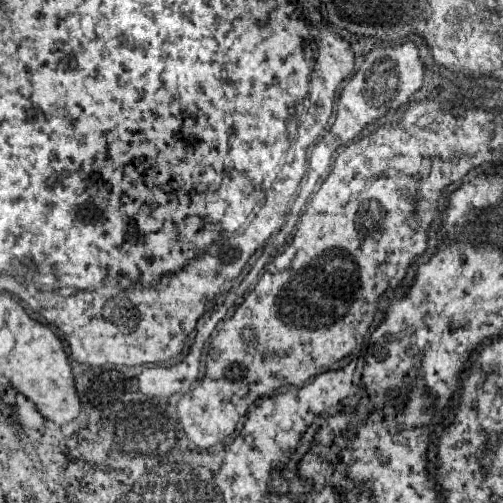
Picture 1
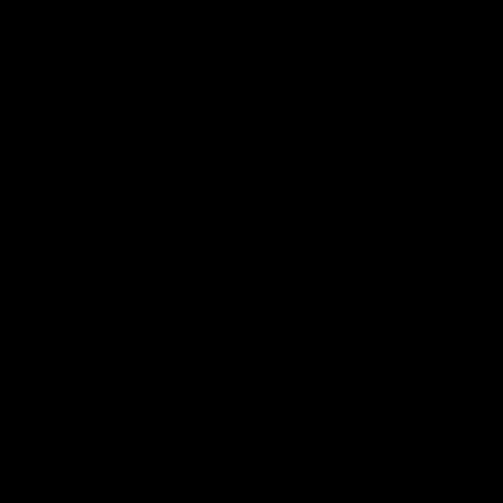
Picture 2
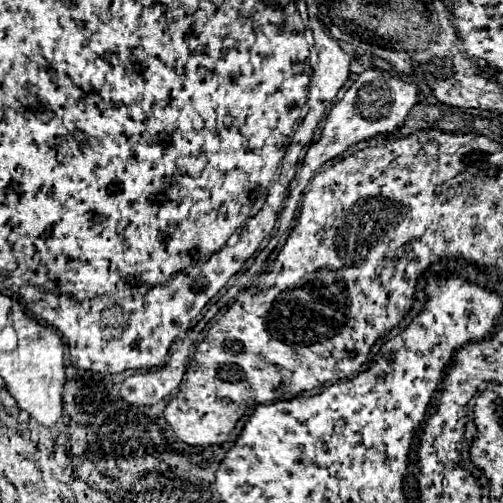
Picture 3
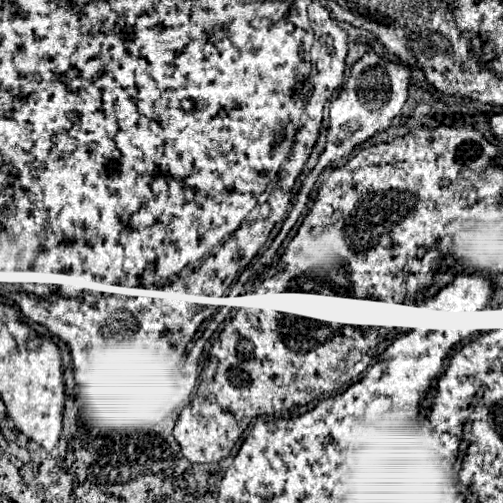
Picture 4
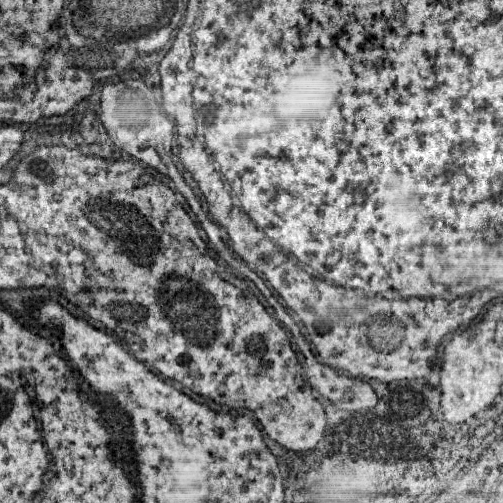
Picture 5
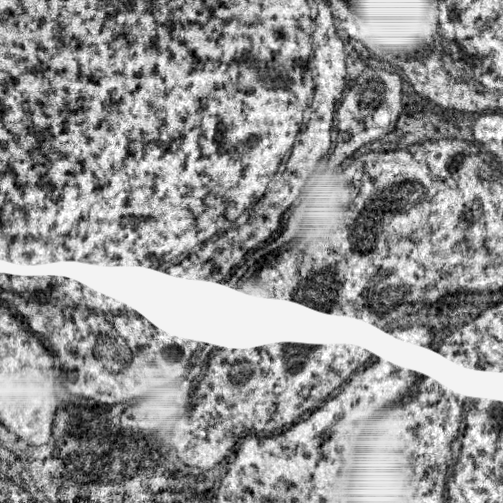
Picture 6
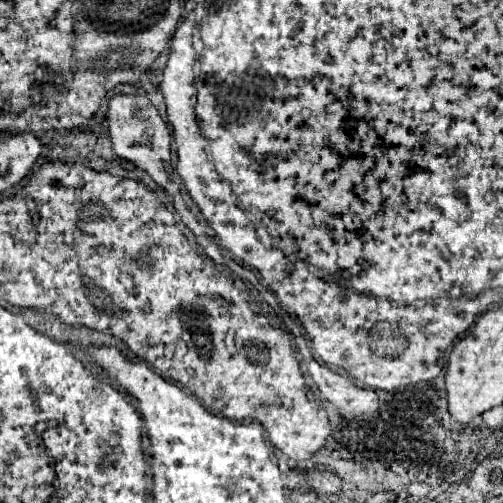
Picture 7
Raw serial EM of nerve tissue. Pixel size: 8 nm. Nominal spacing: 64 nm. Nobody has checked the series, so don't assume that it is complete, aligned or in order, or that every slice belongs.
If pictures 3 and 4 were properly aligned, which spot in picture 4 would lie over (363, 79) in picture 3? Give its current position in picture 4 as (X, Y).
(366, 57)

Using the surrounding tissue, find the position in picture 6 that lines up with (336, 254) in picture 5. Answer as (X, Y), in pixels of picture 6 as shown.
(170, 236)

